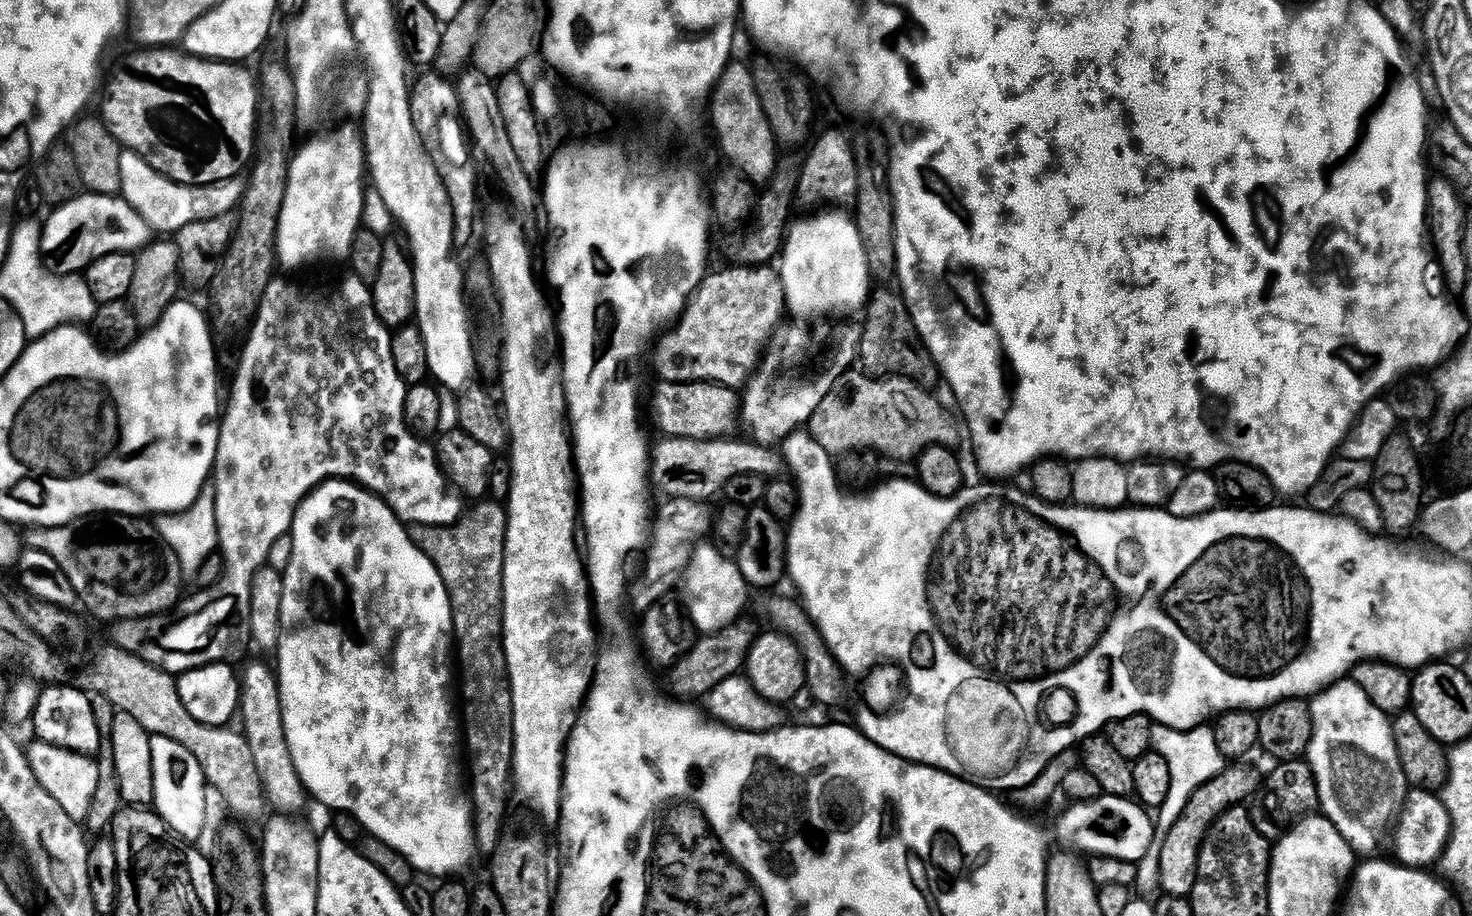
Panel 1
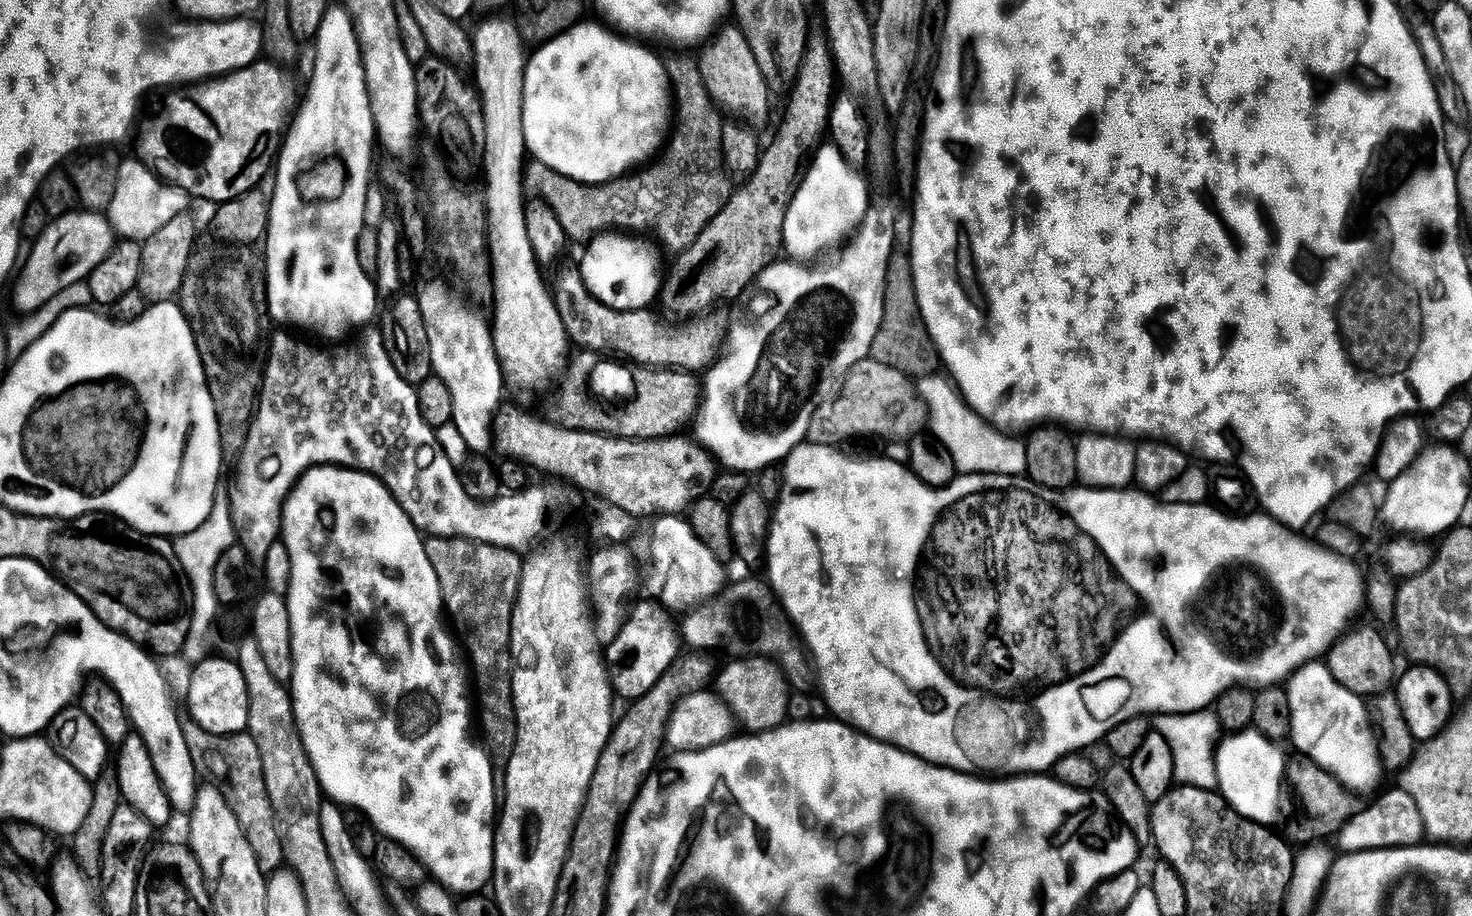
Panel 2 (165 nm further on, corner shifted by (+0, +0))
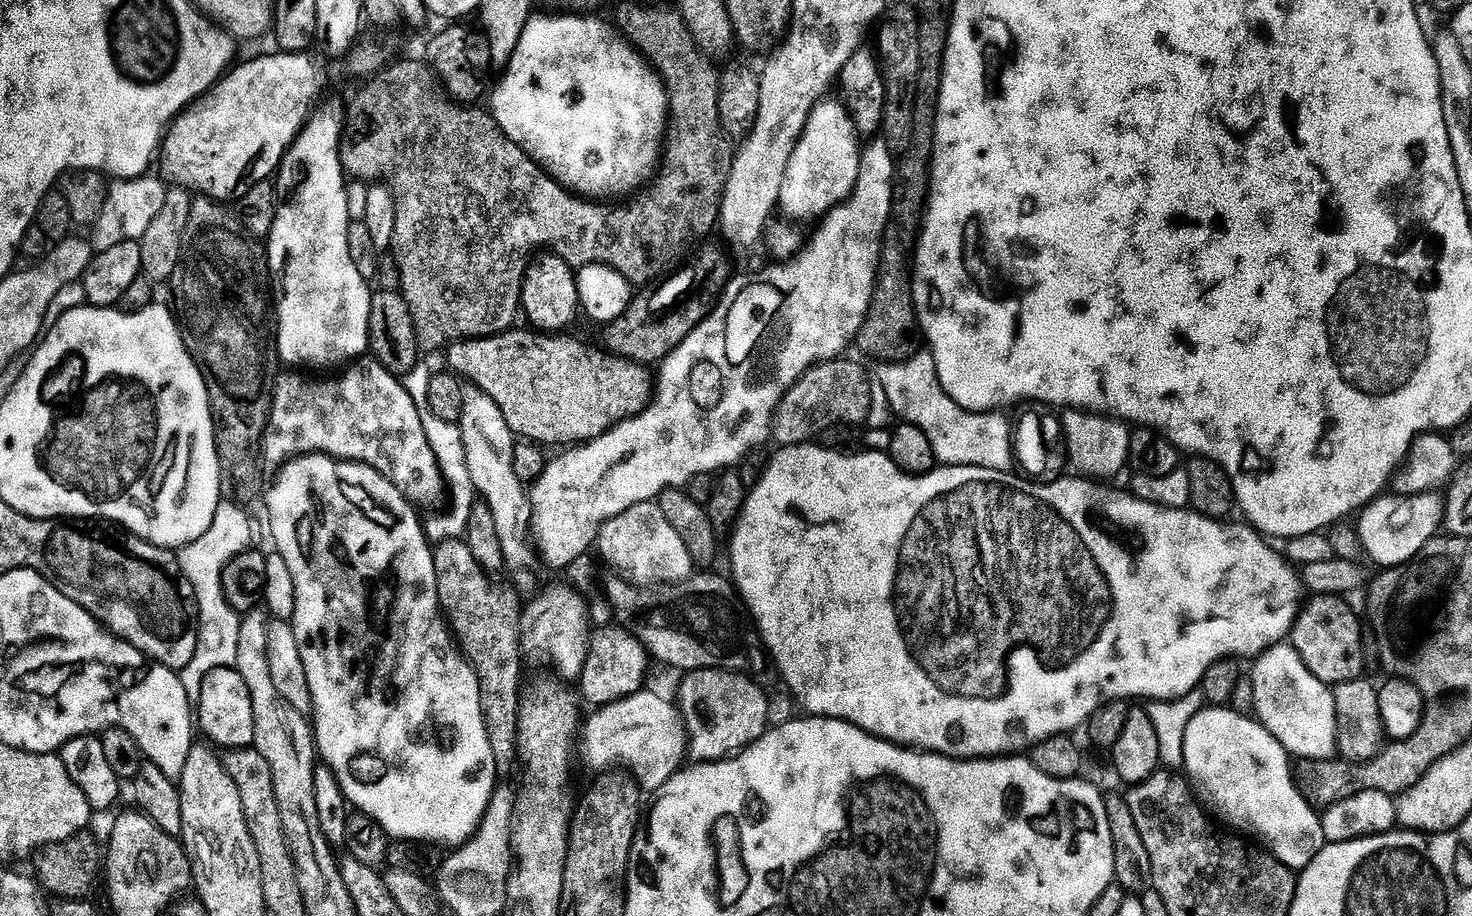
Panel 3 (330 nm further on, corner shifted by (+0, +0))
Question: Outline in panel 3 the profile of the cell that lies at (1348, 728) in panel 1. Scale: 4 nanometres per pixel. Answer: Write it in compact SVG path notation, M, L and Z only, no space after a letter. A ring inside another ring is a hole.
M1288 642L1275 644L1268 651L1261 652L1253 664L1256 665L1250 669L1250 675L1254 684L1255 719L1293 757L1301 756L1315 762L1331 761L1338 752L1332 688L1310 674L1296 649Z

